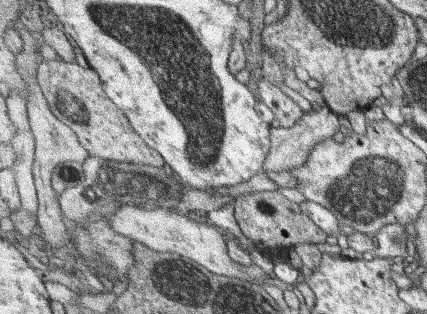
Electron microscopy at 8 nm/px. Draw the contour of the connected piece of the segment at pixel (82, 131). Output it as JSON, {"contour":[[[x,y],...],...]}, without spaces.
{"contour":[[[72,64],[70,66],[70,72],[66,76],[66,90],[70,90],[84,106],[88,106],[88,114],[90,114],[90,124],[88,126],[76,126],[74,130],[78,132],[80,136],[80,142],[84,144],[84,148],[92,154],[92,156],[100,156],[100,158],[106,158],[106,160],[116,160],[116,162],[110,162],[110,164],[136,164],[142,166],[151,166],[162,169],[165,160],[158,150],[150,148],[142,138],[140,134],[136,134],[136,130],[132,128],[128,116],[124,114],[124,110],[116,108],[116,104],[106,96],[104,88],[102,88],[102,82],[100,82],[100,76],[94,68],[80,68],[78,64]]]}

